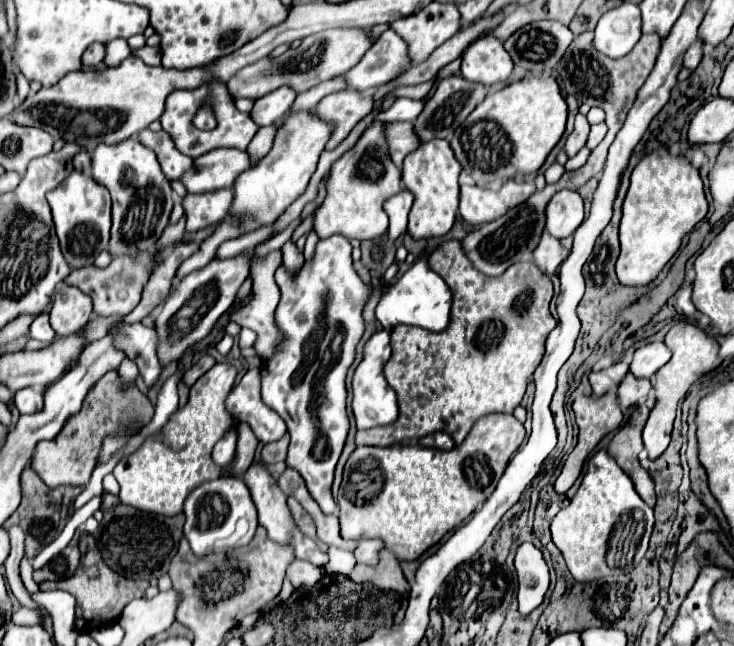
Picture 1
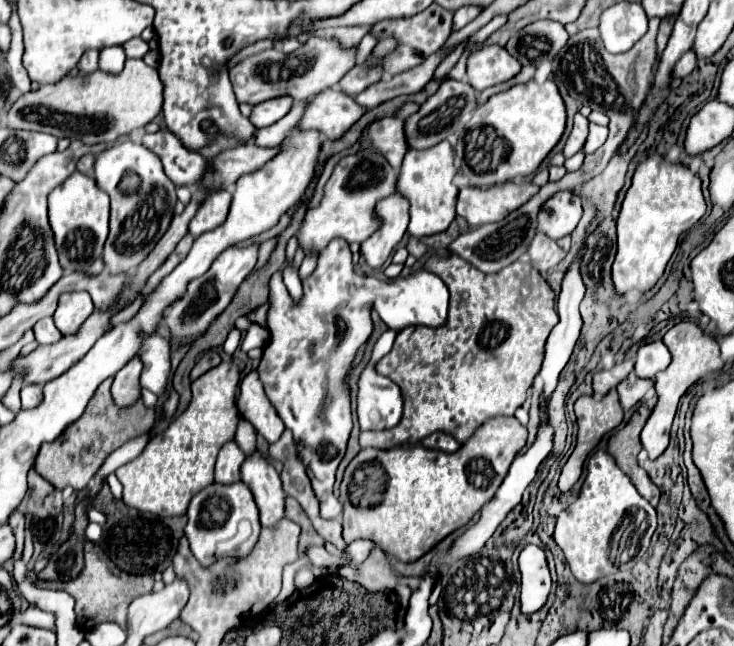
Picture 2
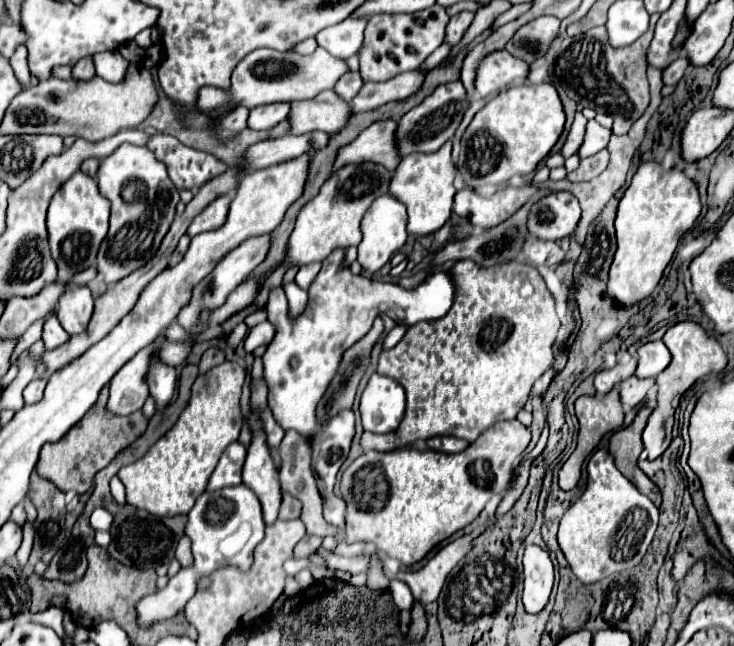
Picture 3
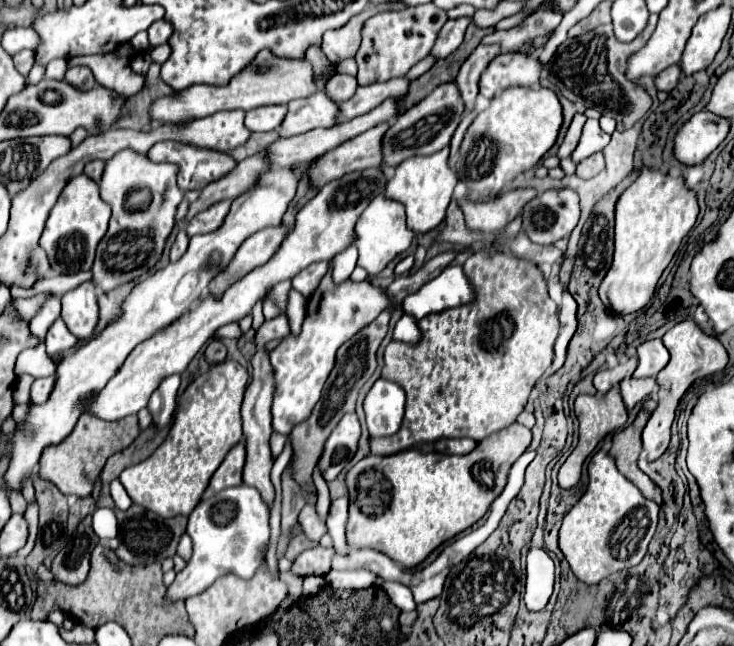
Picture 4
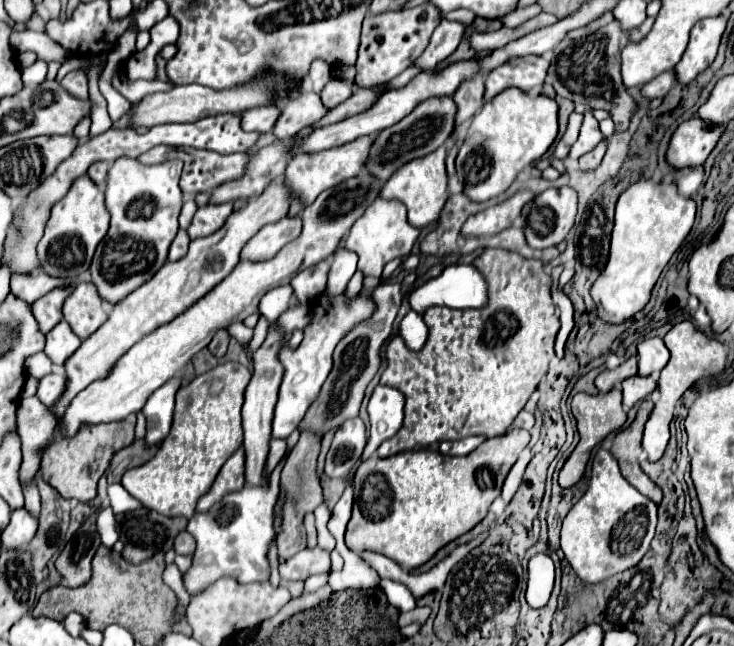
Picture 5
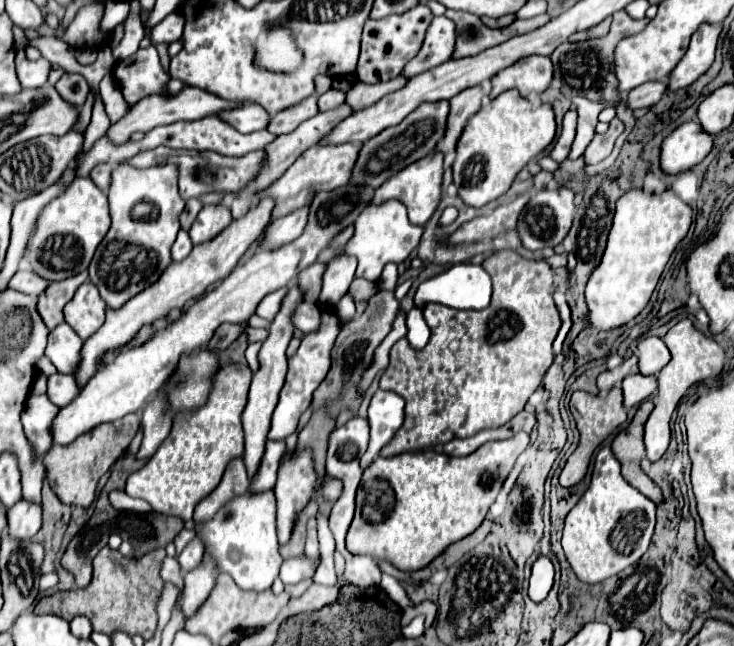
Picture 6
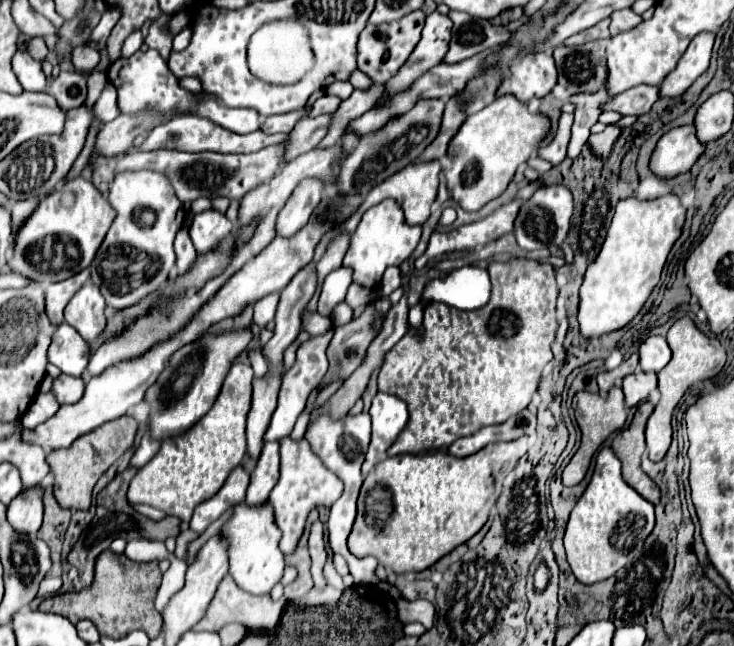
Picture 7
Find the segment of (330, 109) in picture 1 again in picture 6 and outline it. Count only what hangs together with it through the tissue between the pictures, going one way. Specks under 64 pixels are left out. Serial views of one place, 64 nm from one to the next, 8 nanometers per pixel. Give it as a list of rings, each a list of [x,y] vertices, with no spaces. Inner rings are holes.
[[[316,96],[306,98],[306,102],[300,102],[298,106],[290,108],[290,110],[282,110],[278,114],[274,114],[268,122],[268,132],[280,136],[280,134],[288,134],[292,130],[296,130],[296,126],[308,118],[312,118],[314,114],[318,114],[318,106],[316,106]]]

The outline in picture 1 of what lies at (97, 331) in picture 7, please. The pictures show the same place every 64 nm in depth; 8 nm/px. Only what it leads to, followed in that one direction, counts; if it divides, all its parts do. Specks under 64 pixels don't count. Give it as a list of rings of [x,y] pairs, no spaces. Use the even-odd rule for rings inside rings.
[[[60,284],[54,292],[50,324],[58,336],[68,336],[88,324],[92,314],[90,296],[74,286]]]

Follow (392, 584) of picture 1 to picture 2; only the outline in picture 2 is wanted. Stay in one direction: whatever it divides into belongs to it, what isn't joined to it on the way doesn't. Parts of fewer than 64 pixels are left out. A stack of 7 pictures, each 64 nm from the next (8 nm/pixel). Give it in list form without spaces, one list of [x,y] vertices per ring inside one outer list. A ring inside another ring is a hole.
[[[378,546],[370,552],[366,562],[362,562],[360,566],[344,567],[338,574],[347,580],[358,582],[370,592],[392,590],[398,582],[398,578],[392,574],[388,556]]]

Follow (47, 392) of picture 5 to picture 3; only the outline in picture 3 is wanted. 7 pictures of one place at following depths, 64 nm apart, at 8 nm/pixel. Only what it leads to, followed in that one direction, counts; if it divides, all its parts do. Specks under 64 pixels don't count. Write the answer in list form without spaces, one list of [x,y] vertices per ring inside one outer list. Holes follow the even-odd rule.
[[[36,378],[36,380],[32,380],[32,382],[26,386],[26,390],[24,390],[24,400],[26,400],[26,404],[36,404],[36,402],[40,402],[42,396],[44,396],[46,384],[48,384],[46,378]]]

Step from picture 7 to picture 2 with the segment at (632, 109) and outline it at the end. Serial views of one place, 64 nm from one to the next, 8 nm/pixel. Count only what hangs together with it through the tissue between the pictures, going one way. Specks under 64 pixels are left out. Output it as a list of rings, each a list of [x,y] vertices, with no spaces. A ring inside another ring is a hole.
[[[688,50],[688,52],[682,54],[682,58],[674,64],[674,68],[672,68],[672,78],[684,78],[684,76],[688,76],[688,74],[694,70],[694,66],[696,66],[696,56],[694,56],[692,50]]]

